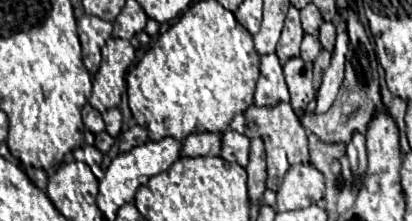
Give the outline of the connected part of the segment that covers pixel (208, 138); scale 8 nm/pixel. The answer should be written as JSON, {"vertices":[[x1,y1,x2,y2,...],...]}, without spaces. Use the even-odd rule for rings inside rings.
{"vertices":[[192,133,182,143,184,143,182,147,184,157,210,155,210,147,212,155,218,155,222,149,222,133]]}

